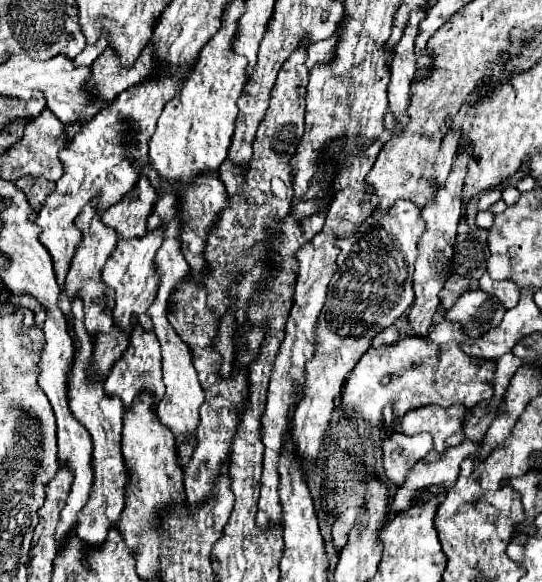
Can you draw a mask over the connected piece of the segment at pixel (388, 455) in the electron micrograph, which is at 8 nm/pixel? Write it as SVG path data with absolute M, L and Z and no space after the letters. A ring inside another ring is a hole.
M393 434L391 438L383 440L383 466L387 478L393 482L401 482L405 472L425 458L425 454L433 448L433 442L429 434L417 434L417 436L405 436L405 434Z

